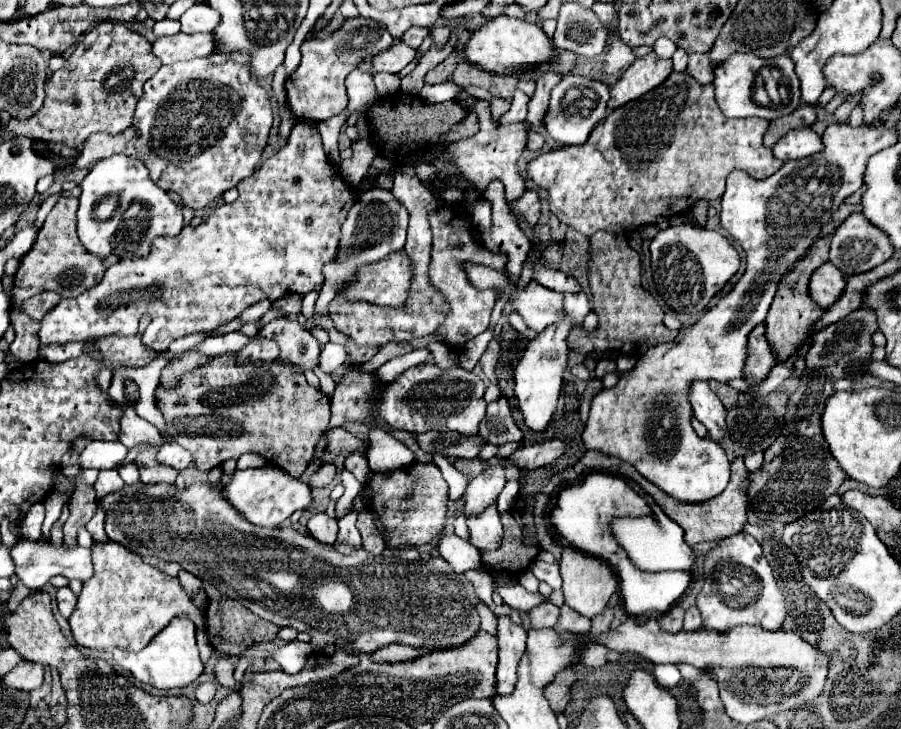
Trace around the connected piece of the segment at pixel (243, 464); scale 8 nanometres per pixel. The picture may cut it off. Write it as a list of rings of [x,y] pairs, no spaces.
[[[243,454],[239,460],[237,460],[237,470],[245,470],[245,468],[261,468],[265,466],[265,458],[259,456],[259,454]]]

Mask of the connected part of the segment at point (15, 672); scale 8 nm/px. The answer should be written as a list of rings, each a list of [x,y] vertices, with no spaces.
[[[21,660],[2,680],[10,688],[31,691],[42,685],[44,672],[43,665]]]

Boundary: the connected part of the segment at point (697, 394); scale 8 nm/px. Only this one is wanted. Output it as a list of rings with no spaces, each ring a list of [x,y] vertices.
[[[695,382],[691,386],[691,394],[689,394],[695,418],[701,420],[709,432],[709,438],[715,442],[721,442],[721,438],[727,432],[727,424],[725,424],[725,408],[721,404],[721,400],[717,398],[717,394],[711,392],[707,382]]]

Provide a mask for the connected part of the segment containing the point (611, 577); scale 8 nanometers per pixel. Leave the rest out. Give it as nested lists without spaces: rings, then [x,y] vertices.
[[[563,548],[561,560],[561,576],[563,576],[563,592],[565,604],[577,610],[587,618],[595,618],[607,606],[611,594],[617,590],[615,572],[603,564],[603,560],[591,560],[591,556],[583,556],[583,552],[575,552],[575,548]]]

